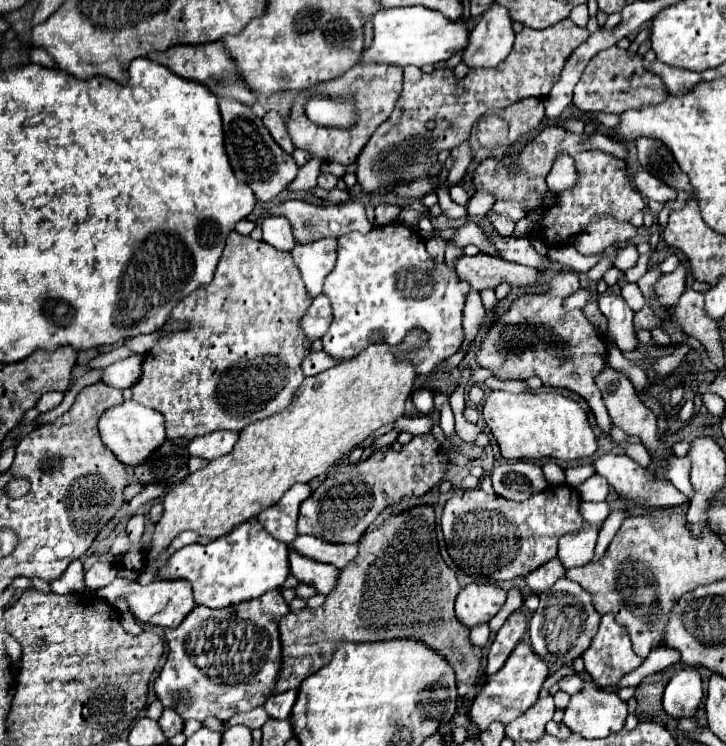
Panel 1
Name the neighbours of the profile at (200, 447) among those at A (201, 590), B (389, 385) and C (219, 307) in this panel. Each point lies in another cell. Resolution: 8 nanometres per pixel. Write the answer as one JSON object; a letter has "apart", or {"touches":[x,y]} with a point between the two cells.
{"A":"apart","B":{"touches":[228,452]},"C":{"touches":[213,431]}}

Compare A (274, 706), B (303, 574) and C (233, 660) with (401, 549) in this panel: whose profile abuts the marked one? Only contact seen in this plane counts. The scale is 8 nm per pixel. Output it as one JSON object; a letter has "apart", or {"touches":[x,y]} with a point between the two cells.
{"A":{"touches":[285,691]},"B":{"touches":[336,582]},"C":{"touches":[281,650]}}

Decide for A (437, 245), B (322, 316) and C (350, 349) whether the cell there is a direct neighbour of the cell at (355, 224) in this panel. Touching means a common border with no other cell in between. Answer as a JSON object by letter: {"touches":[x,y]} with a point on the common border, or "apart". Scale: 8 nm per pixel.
{"A":"apart","B":"apart","C":{"touches":[355,230]}}

